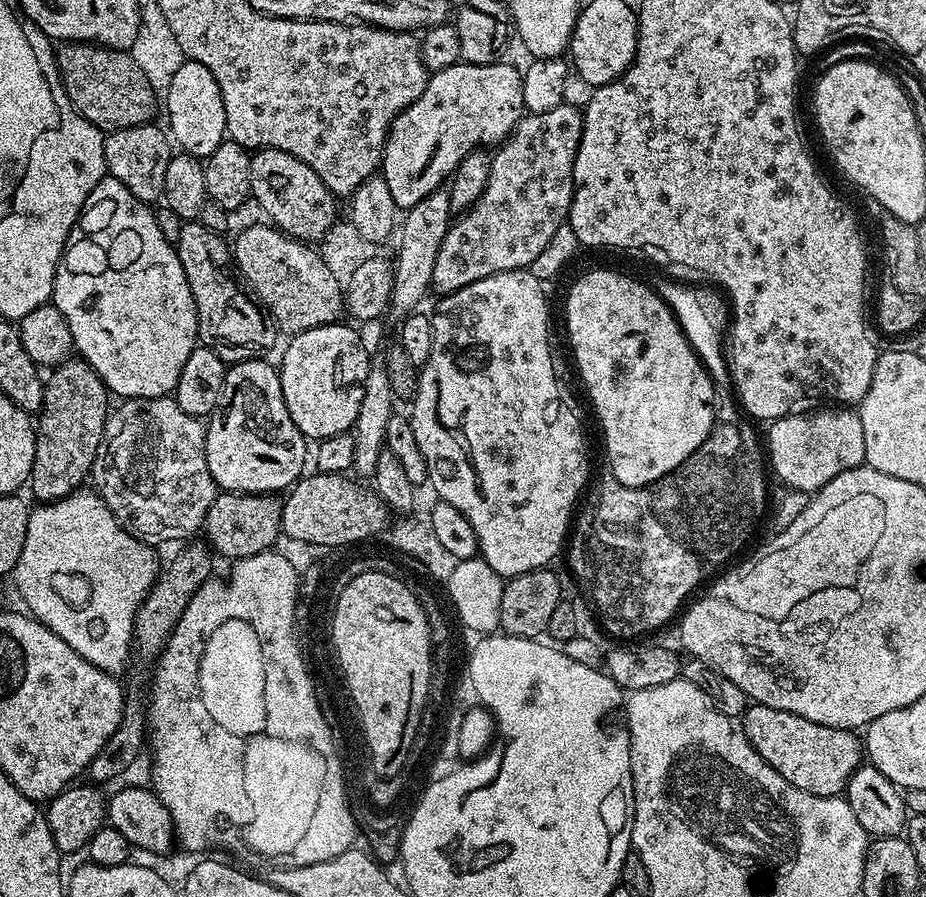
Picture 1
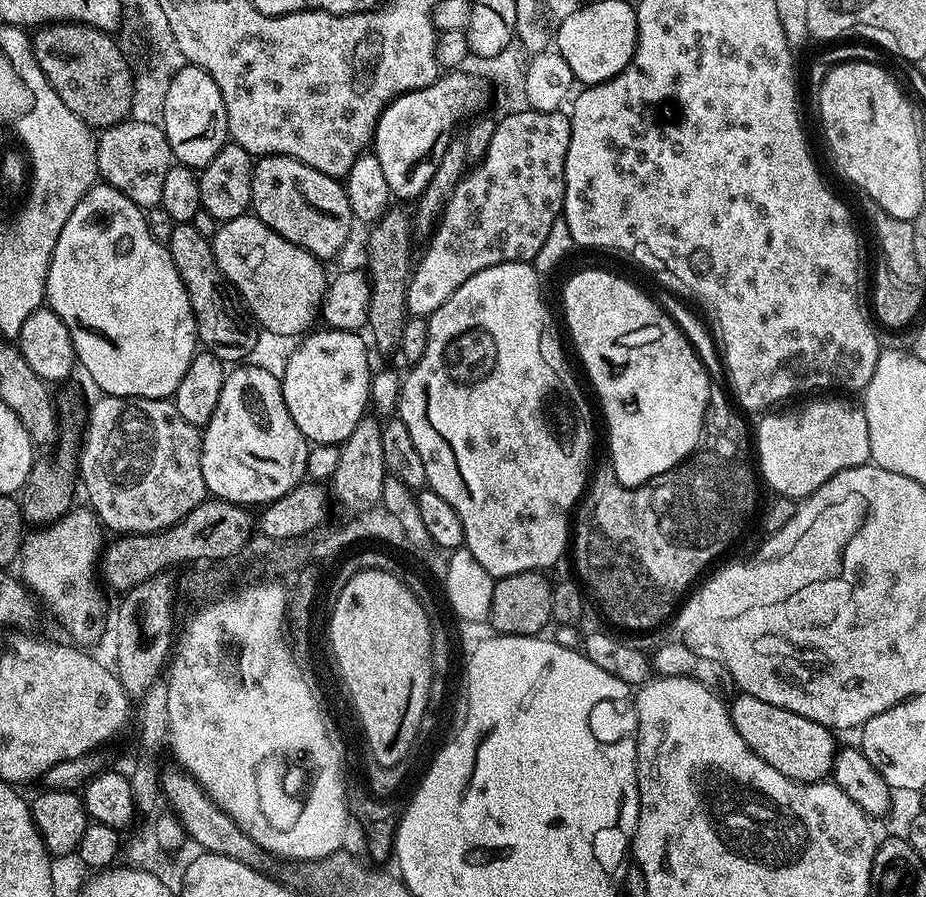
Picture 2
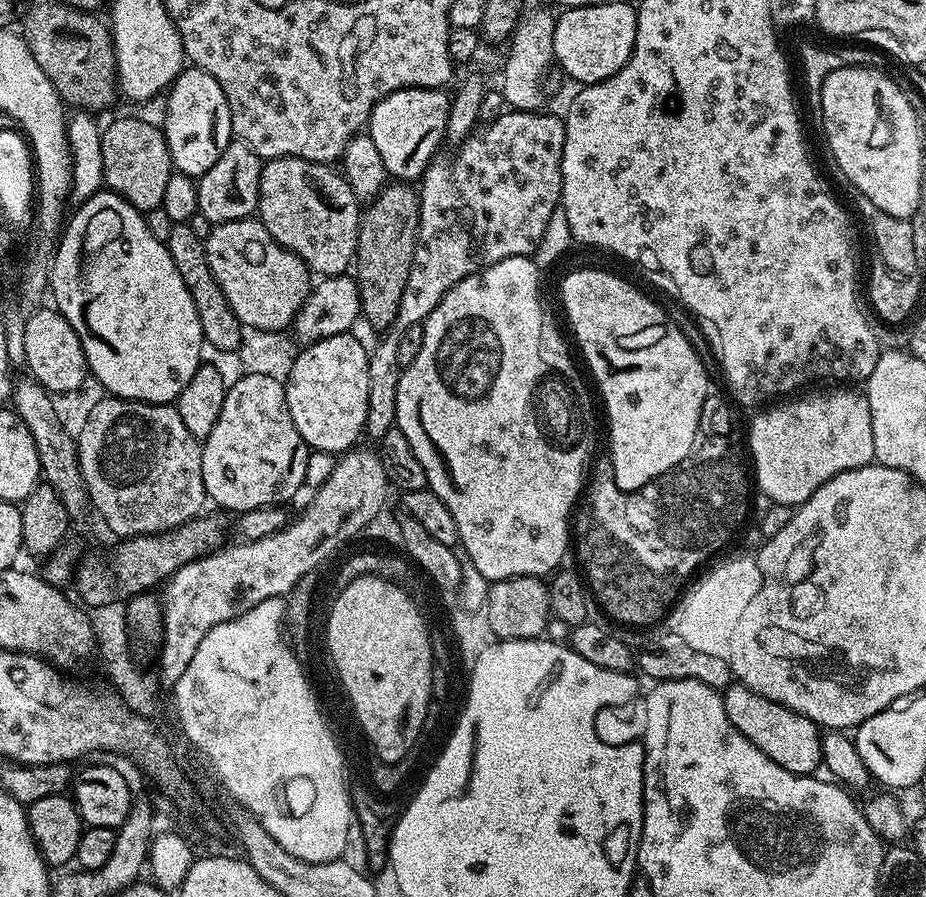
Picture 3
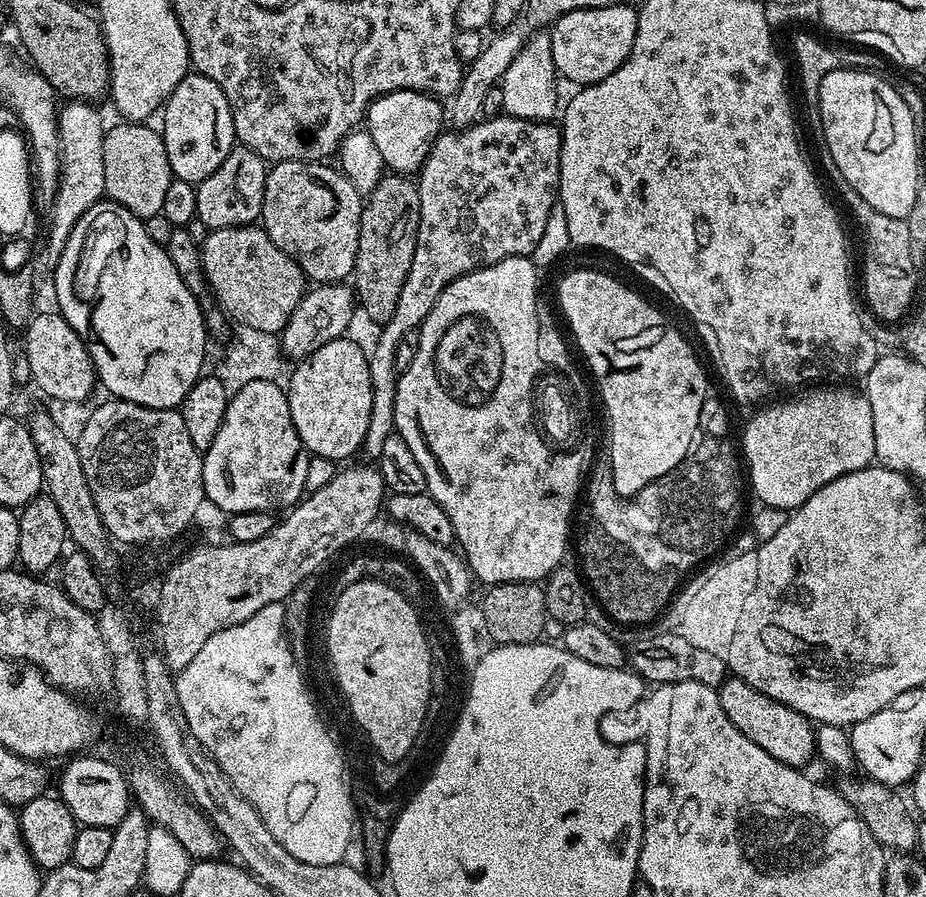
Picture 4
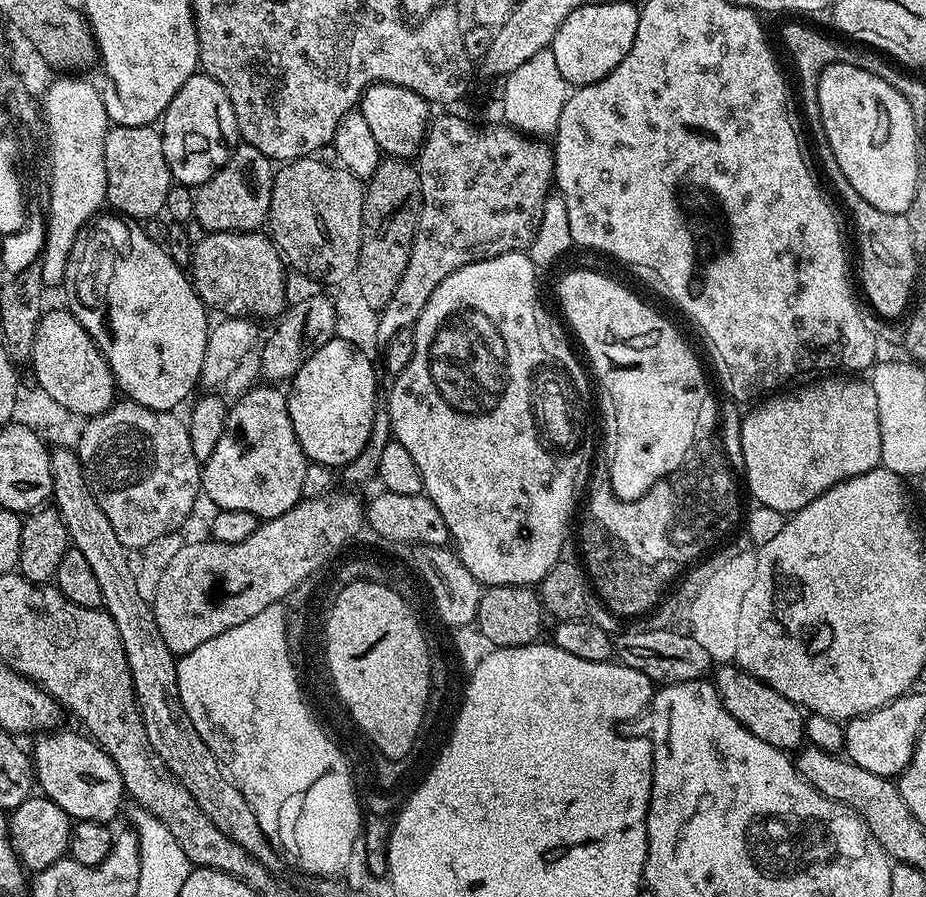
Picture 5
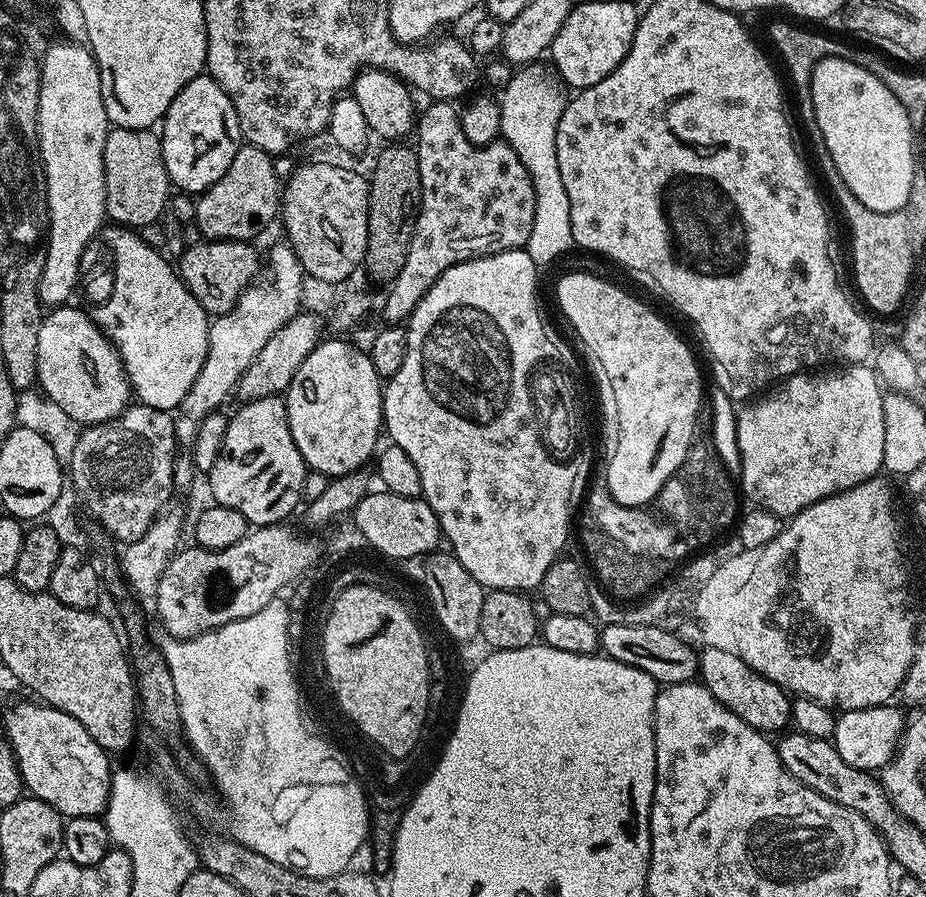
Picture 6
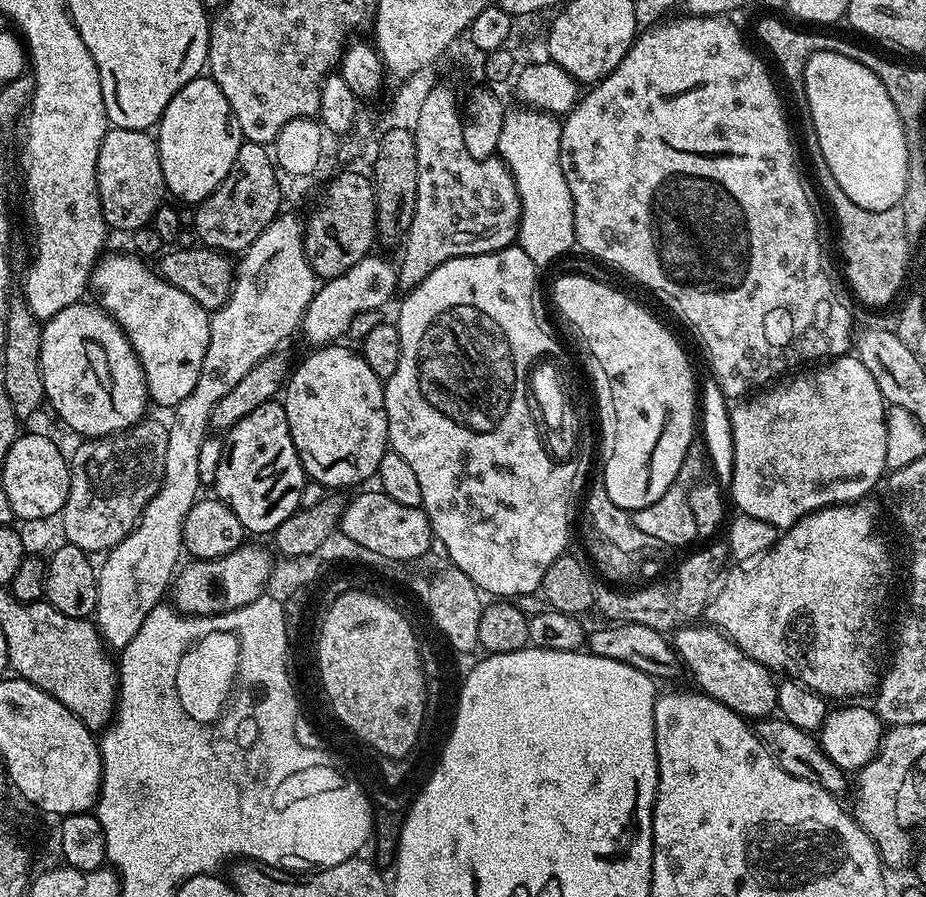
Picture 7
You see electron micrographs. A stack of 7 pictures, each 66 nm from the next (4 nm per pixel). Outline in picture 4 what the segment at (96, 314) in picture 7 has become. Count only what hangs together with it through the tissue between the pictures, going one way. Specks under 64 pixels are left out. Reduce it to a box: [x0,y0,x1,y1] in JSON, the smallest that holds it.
[23,311,97,402]

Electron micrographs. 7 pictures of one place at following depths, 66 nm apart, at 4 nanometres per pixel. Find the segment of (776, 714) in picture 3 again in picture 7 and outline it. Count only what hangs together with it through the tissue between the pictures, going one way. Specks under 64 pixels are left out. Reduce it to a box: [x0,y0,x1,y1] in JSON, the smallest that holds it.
[674,626,777,722]

